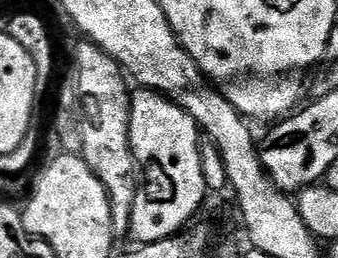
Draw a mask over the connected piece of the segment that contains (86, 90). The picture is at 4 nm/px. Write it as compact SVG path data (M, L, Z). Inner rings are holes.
M85 39L79 40L74 49L73 80L78 87L78 103L82 122L84 147L80 156L86 160L88 167L104 183L108 203L112 207L112 227L115 238L125 238L130 231L132 203L140 184L136 176L134 152L130 146L130 102L132 89L126 86L127 78L118 62L112 59L99 45Z

